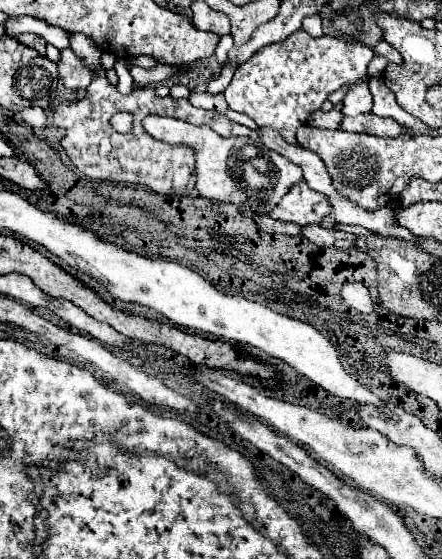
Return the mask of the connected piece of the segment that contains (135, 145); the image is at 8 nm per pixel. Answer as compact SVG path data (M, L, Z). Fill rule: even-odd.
M98 71L98 77L94 79L94 83L90 83L86 91L88 93L84 99L68 105L62 103L52 111L54 125L66 129L66 137L60 143L80 173L84 173L90 179L144 185L164 195L186 195L194 189L194 149L186 145L170 145L156 141L142 127L142 119L148 113L154 113L156 93L152 89L134 89L130 95L122 95L116 87L108 83L104 71ZM120 111L134 113L134 127L126 135L116 133L110 125L110 117Z

